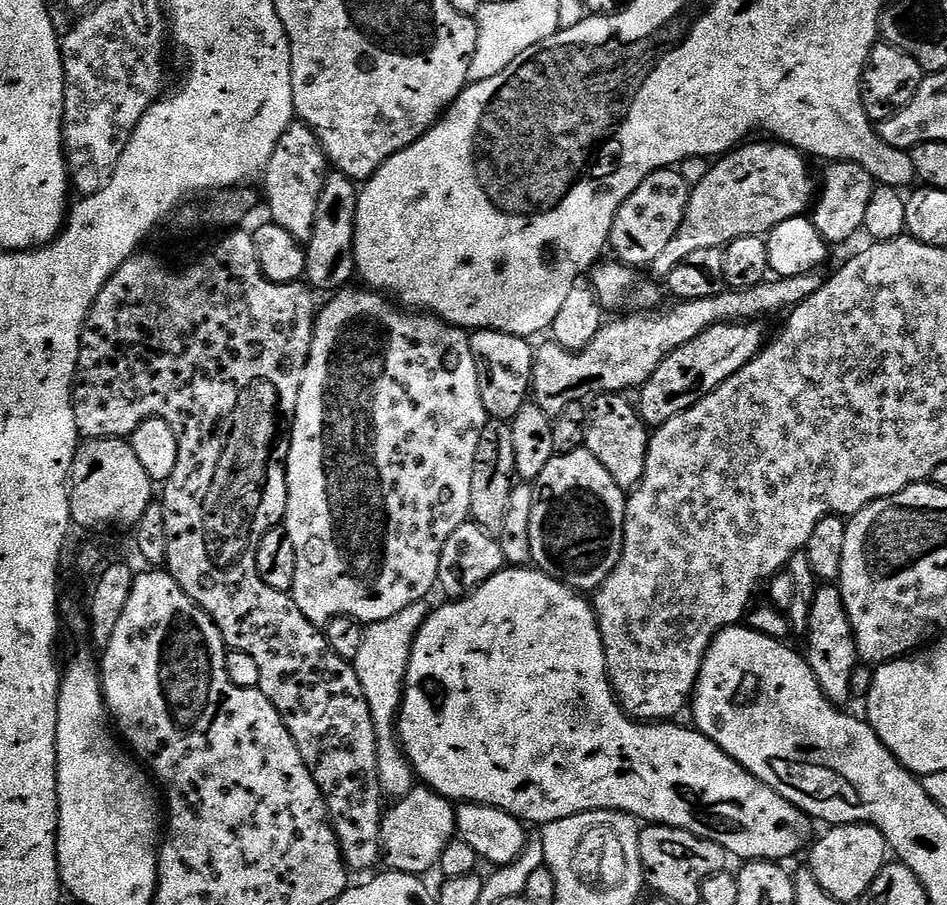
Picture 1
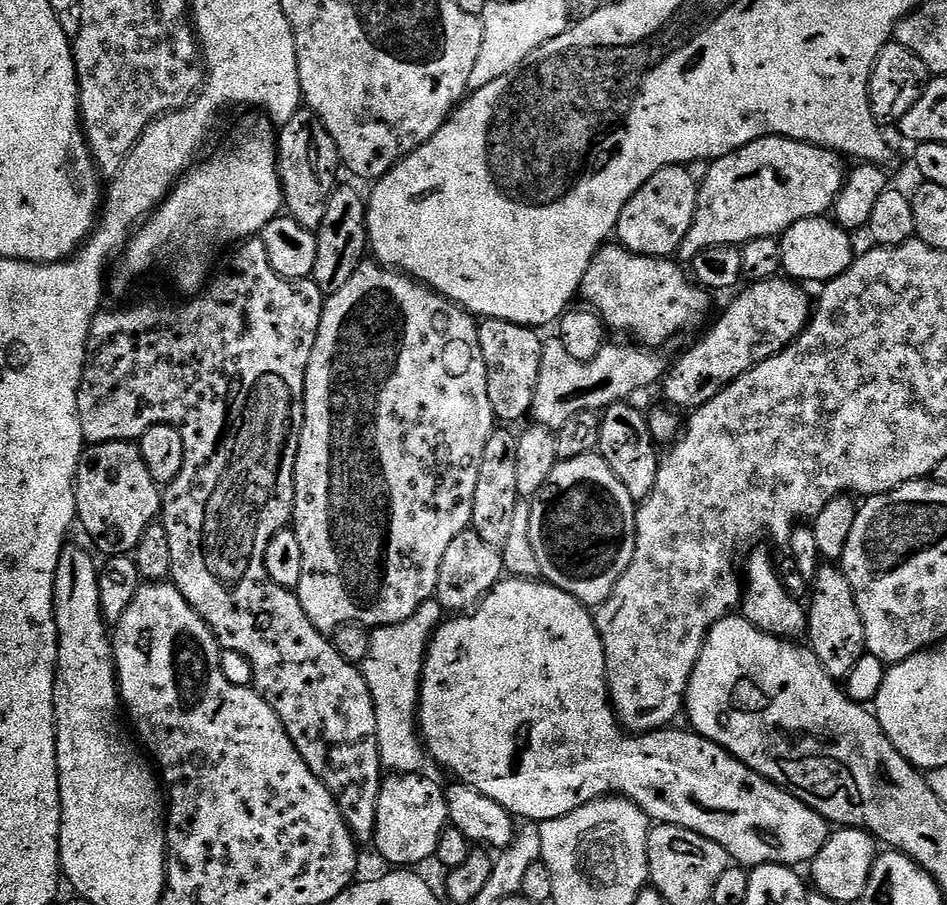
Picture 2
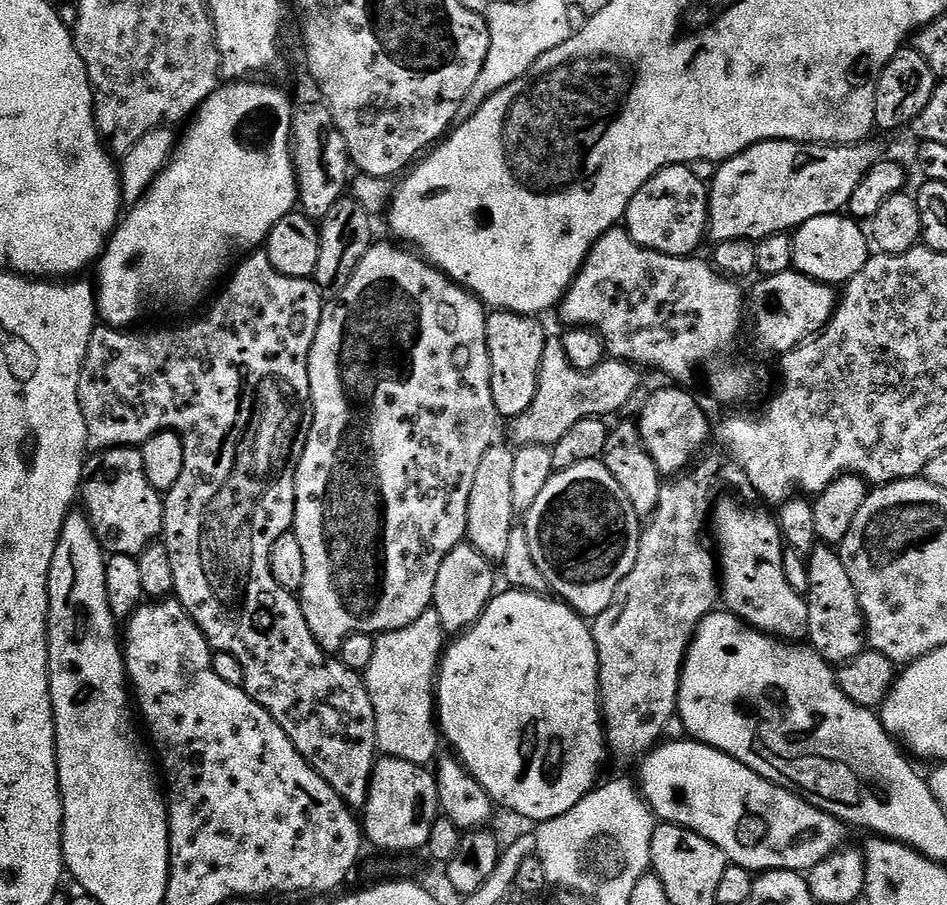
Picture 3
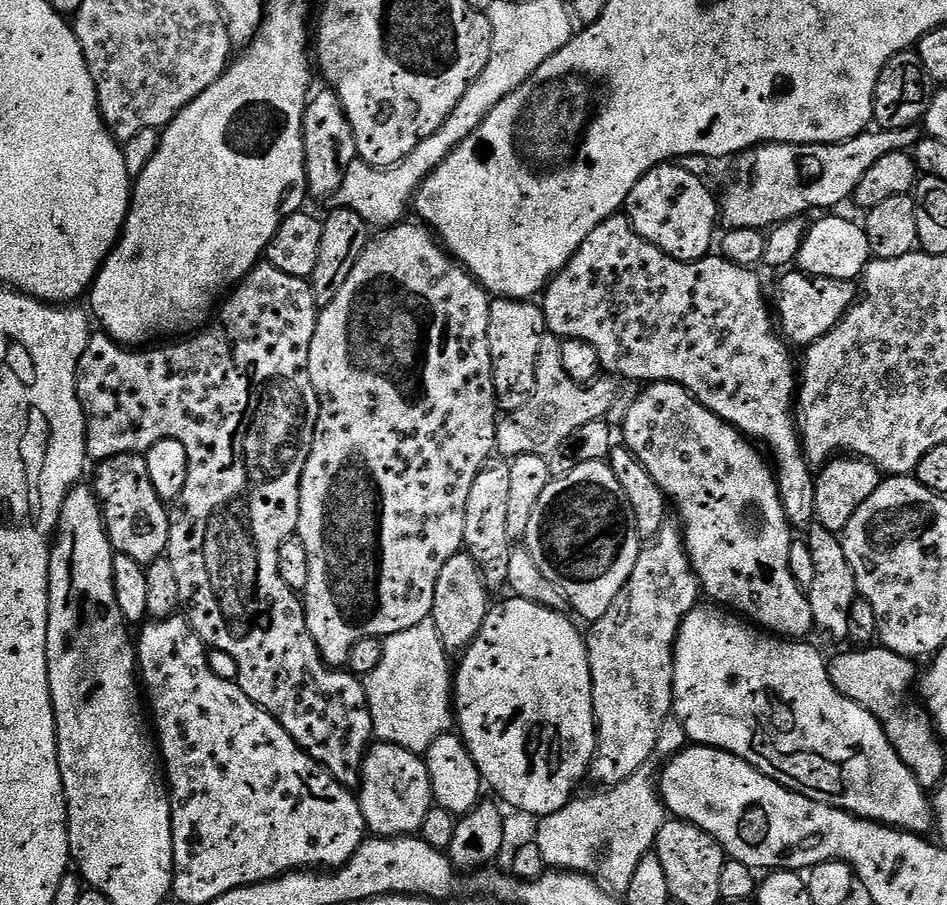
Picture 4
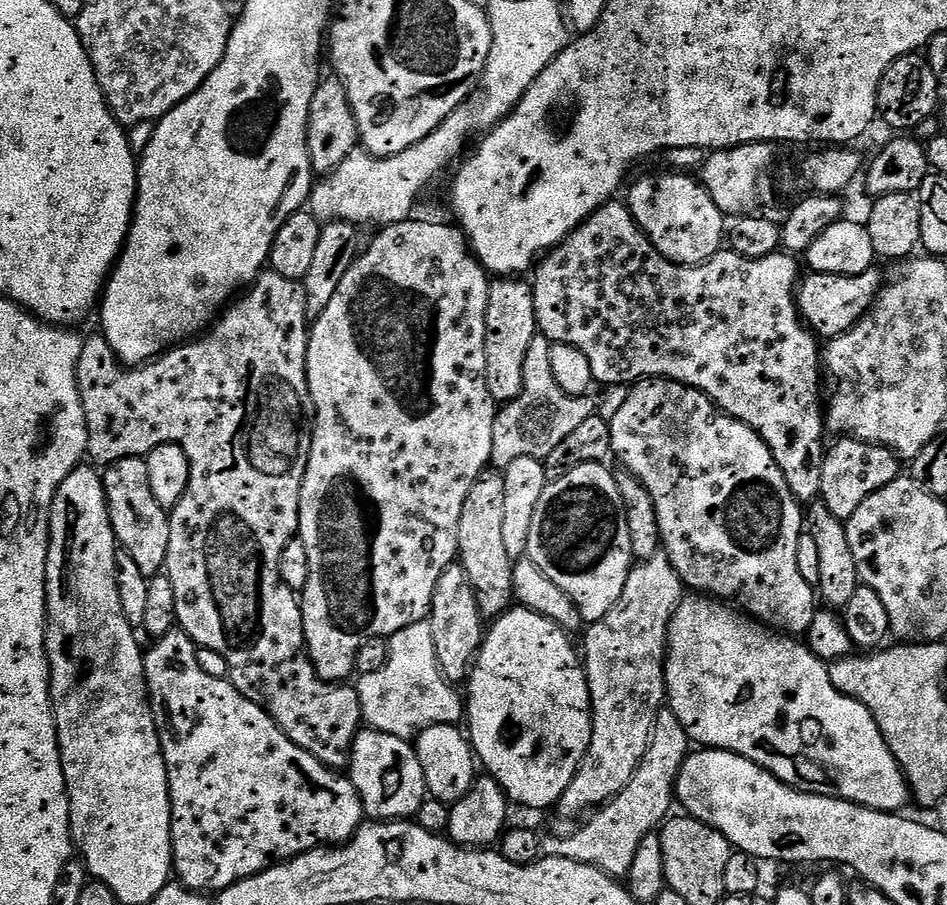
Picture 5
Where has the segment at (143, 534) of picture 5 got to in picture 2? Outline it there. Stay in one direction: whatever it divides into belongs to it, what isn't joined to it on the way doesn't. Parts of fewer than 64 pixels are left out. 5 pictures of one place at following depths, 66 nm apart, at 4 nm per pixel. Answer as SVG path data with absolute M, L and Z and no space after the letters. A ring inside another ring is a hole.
M119 440L85 447L76 471L76 518L79 527L84 527L85 534L96 543L97 553L104 552L105 557L135 553L138 542L142 542L142 534L157 523L161 512L162 492L154 478L150 478L150 470L146 470L139 443Z

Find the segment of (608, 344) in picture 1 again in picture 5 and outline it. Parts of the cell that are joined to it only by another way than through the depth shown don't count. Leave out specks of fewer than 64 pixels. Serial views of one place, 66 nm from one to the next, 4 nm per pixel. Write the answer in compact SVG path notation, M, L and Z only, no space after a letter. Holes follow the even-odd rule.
M537 335L526 350L526 370L524 371L524 390L515 400L509 400L496 413L494 422L494 446L492 464L503 470L517 458L544 460L550 450L554 450L586 418L594 415L591 399L571 396L558 386L554 370L550 366L552 344L546 337Z

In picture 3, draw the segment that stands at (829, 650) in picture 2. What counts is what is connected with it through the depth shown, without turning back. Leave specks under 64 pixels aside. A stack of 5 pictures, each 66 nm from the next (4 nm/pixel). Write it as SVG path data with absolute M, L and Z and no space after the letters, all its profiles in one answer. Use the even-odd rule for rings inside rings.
M817 546L806 556L808 565L808 591L806 599L808 602L808 623L807 643L818 655L833 666L850 663L858 654L866 651L866 625L864 622L864 611L860 608L858 594L850 582L850 574L842 562L839 551L832 546Z

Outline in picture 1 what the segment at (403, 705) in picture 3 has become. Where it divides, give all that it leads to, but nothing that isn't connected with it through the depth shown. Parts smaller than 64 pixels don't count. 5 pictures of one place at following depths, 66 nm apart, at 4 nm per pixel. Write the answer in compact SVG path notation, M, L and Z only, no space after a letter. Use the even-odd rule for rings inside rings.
M419 600L406 606L406 610L398 610L398 614L394 614L392 618L367 625L362 646L358 650L358 658L354 661L356 673L362 682L362 690L366 694L374 718L380 790L388 798L399 798L410 794L418 784L418 777L412 771L412 763L400 747L398 717L400 704L404 701L404 679L410 666L412 644L416 640L418 630L432 613L432 609L433 605L428 600Z

